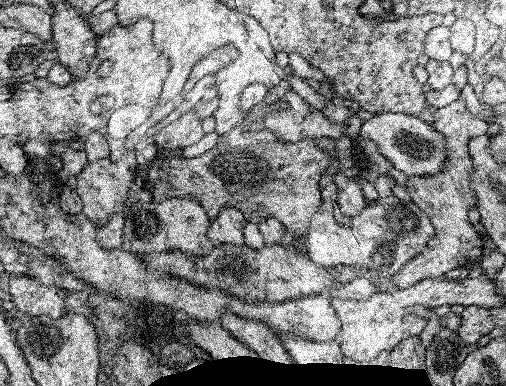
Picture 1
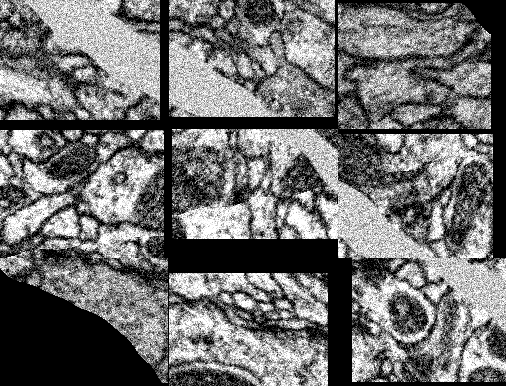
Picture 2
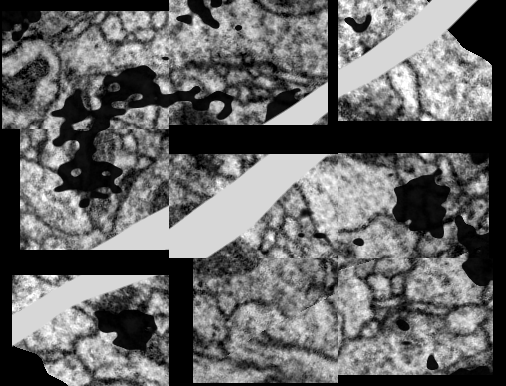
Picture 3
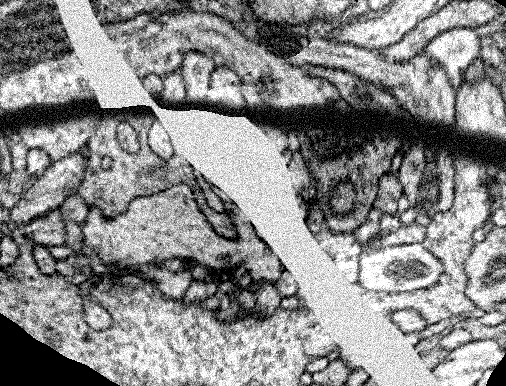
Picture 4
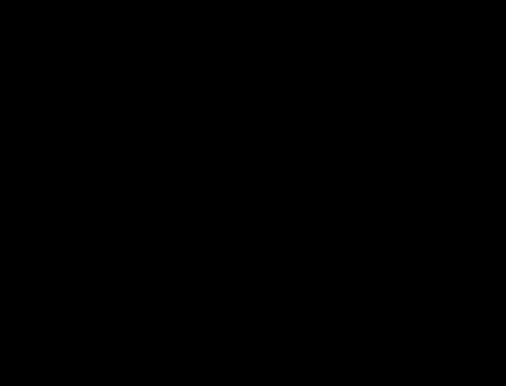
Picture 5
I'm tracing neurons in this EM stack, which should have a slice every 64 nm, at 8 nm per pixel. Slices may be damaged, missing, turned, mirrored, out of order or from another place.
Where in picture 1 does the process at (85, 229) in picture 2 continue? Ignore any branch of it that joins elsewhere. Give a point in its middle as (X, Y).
(104, 22)

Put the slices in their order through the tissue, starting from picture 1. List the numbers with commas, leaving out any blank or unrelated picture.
1, 4, 3, 2

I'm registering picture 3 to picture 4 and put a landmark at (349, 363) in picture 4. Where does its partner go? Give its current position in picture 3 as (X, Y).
(118, 28)

